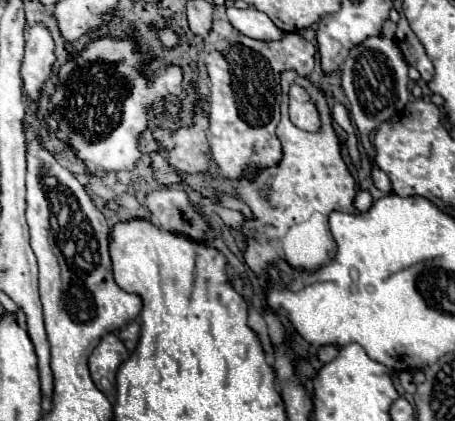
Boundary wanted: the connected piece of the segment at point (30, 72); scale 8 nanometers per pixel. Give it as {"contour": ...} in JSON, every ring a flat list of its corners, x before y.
{"contour":[[35,23,25,33,25,59,21,65,21,77,25,83,25,91,31,99,31,109,27,111,25,123,35,133,39,131,39,119,31,111,37,109,39,91,41,91,45,79,49,79,53,73,53,63,55,63,53,47,55,47,53,37,43,23]]}

